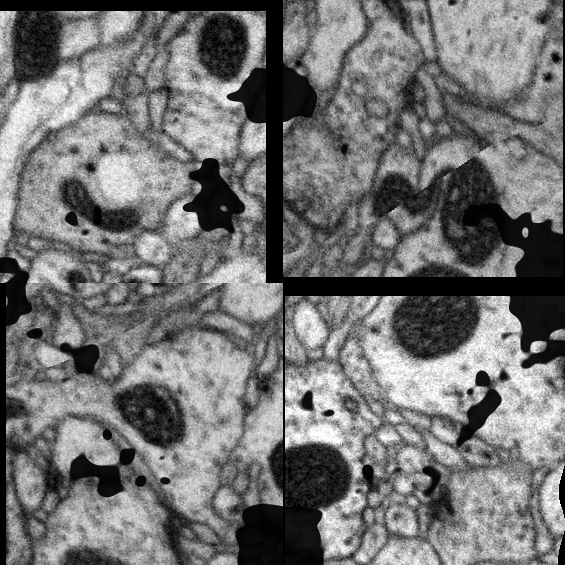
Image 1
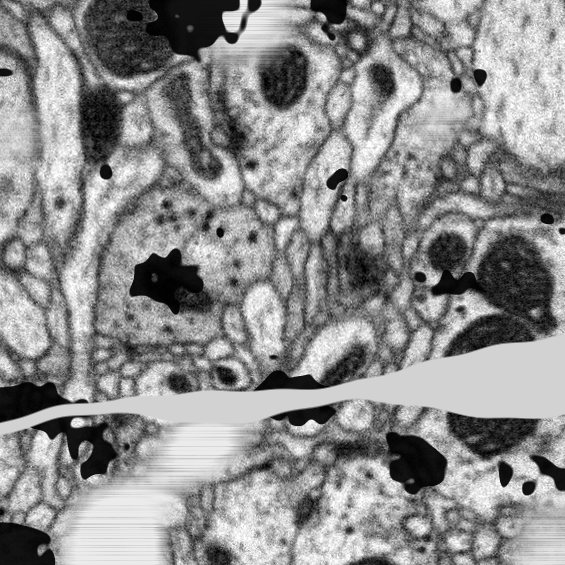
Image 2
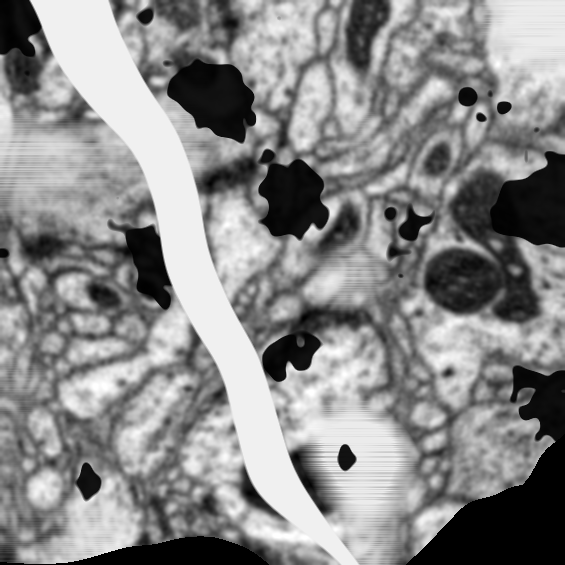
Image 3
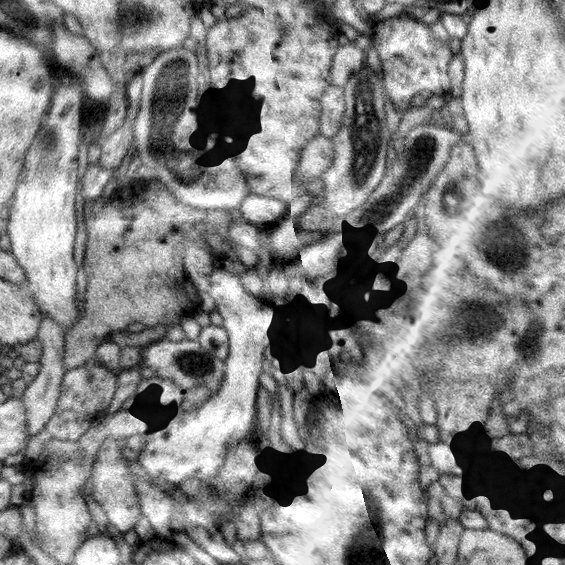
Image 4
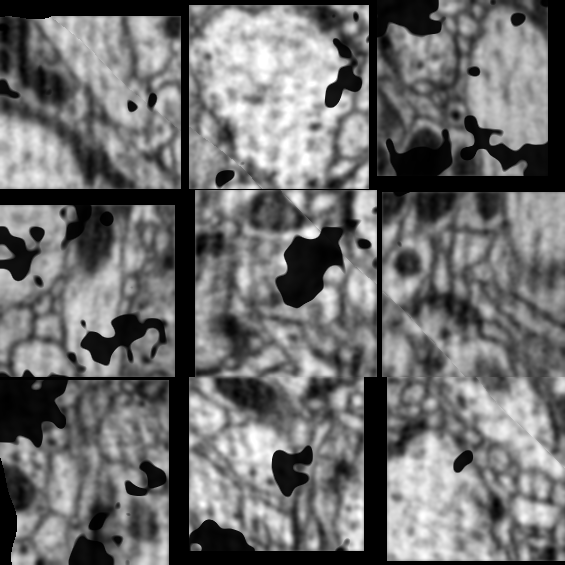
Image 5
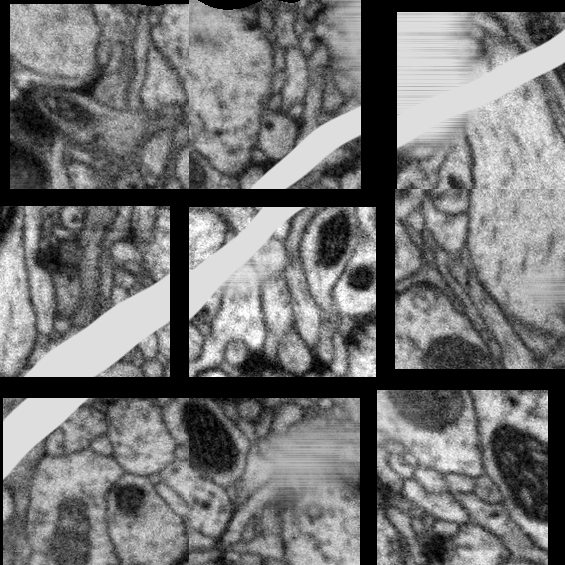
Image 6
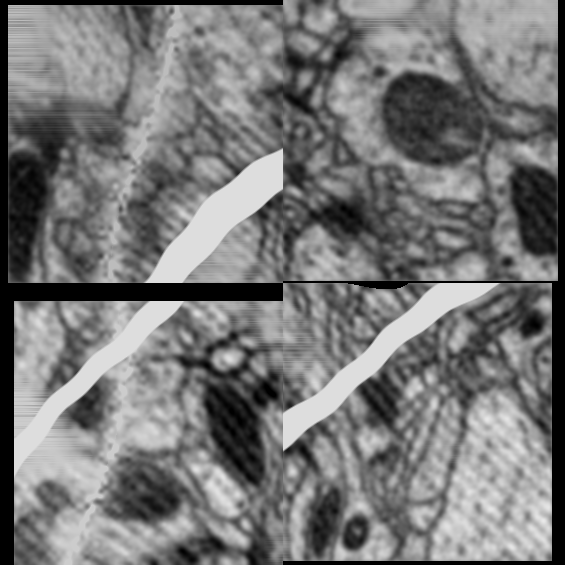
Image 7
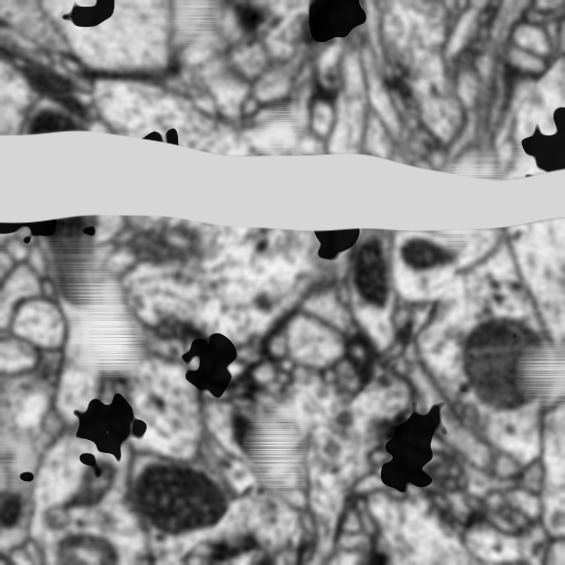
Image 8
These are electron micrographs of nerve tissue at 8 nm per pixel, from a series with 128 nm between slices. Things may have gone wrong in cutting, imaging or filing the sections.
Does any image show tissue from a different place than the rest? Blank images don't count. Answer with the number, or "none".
none

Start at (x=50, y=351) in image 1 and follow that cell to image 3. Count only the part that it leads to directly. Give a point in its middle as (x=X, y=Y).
(x=242, y=250)

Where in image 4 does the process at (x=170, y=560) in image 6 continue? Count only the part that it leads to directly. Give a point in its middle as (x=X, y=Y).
(x=112, y=489)

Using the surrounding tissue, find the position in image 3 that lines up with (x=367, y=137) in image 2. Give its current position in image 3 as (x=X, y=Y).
(x=358, y=52)

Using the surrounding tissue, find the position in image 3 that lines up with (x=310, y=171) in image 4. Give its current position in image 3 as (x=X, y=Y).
(x=311, y=110)

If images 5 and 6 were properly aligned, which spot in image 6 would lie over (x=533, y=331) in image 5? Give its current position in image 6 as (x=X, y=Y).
(x=509, y=329)

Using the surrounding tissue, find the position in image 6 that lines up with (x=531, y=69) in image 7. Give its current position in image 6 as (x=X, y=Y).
(x=541, y=309)

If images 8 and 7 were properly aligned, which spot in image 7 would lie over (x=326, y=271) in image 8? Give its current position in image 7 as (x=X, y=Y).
(x=286, y=543)

